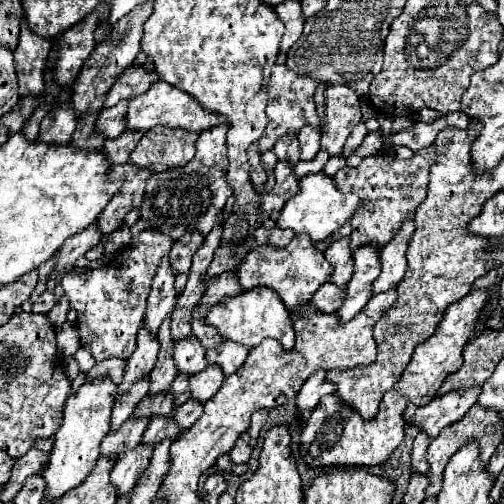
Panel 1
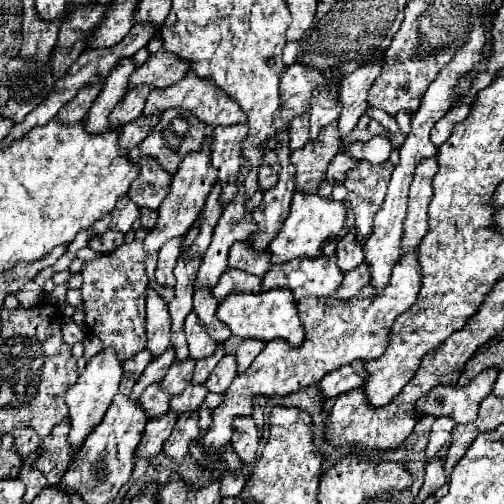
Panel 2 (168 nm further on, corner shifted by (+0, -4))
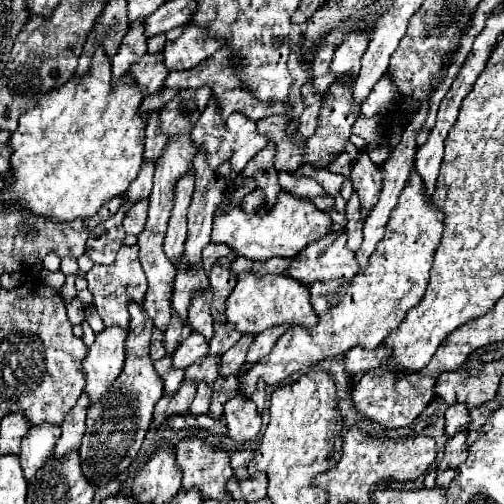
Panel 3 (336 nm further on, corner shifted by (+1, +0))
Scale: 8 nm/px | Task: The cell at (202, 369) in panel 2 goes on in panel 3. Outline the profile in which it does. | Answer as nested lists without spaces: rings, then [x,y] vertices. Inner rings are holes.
[[[215,323],[215,335],[209,341],[209,357],[219,357],[241,339],[241,333],[231,323]]]

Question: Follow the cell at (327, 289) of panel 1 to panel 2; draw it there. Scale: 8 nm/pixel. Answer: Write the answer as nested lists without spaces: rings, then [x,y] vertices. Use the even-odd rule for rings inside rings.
[[[360,263],[360,267],[356,267],[354,271],[348,271],[344,275],[344,281],[340,285],[340,289],[336,291],[336,295],[340,299],[352,299],[364,285],[370,283],[370,269],[368,269],[368,263]]]

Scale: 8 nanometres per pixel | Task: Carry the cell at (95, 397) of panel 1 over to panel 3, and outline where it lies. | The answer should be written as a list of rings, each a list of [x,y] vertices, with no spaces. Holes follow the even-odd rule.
[[[105,327],[95,343],[89,347],[89,353],[83,359],[83,375],[85,375],[85,393],[89,395],[91,405],[105,395],[111,387],[113,379],[121,375],[123,359],[125,359],[125,339],[127,331],[121,327]]]

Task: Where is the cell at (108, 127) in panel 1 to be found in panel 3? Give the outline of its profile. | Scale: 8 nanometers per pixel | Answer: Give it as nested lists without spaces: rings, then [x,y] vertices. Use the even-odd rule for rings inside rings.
[[[145,55],[145,57],[137,59],[137,63],[133,63],[133,67],[129,69],[129,75],[141,89],[143,97],[157,93],[165,81],[167,73],[169,71],[161,63],[159,55]]]

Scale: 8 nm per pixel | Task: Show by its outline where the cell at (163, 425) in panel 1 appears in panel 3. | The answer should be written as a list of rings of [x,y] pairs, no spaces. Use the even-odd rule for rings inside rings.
[[[203,357],[199,363],[193,363],[193,367],[189,367],[185,371],[183,381],[191,381],[191,383],[213,383],[219,373],[219,357]]]

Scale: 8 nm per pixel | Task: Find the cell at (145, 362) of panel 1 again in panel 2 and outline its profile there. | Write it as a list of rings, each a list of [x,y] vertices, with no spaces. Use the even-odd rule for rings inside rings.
[[[150,287],[146,291],[146,329],[148,329],[148,349],[158,357],[166,347],[170,347],[170,313],[166,301]]]

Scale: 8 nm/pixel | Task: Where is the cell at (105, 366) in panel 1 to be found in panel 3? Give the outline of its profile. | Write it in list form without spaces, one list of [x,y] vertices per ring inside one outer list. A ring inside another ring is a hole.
[[[153,329],[153,335],[151,335],[151,359],[157,361],[165,355],[165,347],[163,347],[163,333],[159,329]]]

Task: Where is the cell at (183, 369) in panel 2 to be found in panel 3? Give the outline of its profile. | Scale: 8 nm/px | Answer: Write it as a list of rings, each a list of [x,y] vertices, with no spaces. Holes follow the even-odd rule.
[[[191,333],[173,353],[173,369],[187,369],[189,365],[193,365],[195,361],[199,361],[201,357],[205,357],[209,351],[209,343],[199,335],[199,333]]]

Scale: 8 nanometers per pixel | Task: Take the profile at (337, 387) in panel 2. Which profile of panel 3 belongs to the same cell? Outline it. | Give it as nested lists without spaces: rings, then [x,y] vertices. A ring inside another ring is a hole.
[[[355,347],[353,351],[349,351],[345,357],[343,357],[343,363],[345,363],[345,371],[349,377],[357,379],[359,375],[367,373],[367,371],[373,371],[381,365],[385,365],[389,361],[389,353],[385,351],[385,347],[377,347],[373,351],[363,351],[363,347]]]

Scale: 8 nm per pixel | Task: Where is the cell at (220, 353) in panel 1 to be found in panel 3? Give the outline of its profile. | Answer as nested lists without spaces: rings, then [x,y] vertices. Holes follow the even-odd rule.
[[[273,327],[273,329],[269,329],[269,331],[261,331],[261,335],[255,335],[255,339],[253,339],[253,343],[251,343],[249,351],[247,351],[245,361],[247,361],[247,363],[259,361],[263,355],[267,355],[267,353],[273,349],[275,341],[277,341],[283,333],[285,333],[285,327]]]

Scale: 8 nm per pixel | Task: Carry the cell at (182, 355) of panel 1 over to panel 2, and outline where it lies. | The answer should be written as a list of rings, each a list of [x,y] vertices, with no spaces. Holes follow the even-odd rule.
[[[192,311],[188,317],[186,317],[186,323],[184,323],[184,333],[188,337],[188,345],[190,345],[190,357],[194,359],[204,359],[204,357],[210,357],[216,349],[216,343],[214,339],[204,331],[204,325],[200,323],[198,315]]]

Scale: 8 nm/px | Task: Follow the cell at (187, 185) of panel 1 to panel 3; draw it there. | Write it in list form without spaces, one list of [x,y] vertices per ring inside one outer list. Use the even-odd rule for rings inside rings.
[[[233,113],[225,125],[231,139],[235,139],[235,151],[229,157],[229,163],[233,171],[241,173],[243,167],[249,163],[249,159],[253,159],[267,145],[267,137],[257,133],[255,121],[247,119],[241,113]]]

